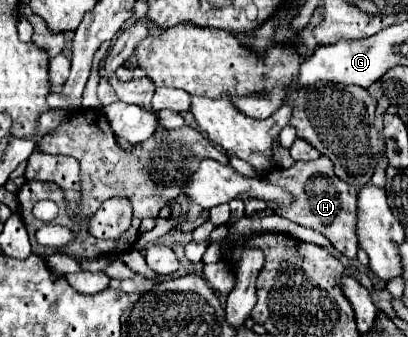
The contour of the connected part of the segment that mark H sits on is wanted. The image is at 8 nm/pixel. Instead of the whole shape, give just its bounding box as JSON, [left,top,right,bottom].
[265,155,357,259]

